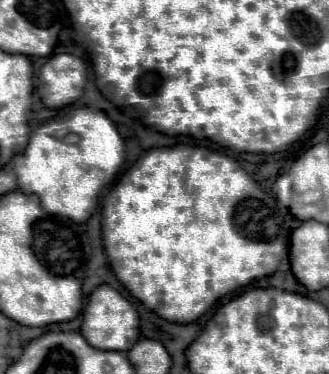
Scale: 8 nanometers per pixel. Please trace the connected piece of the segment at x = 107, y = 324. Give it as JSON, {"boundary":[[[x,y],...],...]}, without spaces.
{"boundary":[[[99,284],[87,298],[87,306],[83,310],[81,334],[91,346],[99,350],[123,350],[127,352],[133,342],[139,340],[139,314],[131,306],[127,298],[123,298],[115,288],[109,284]]]}

